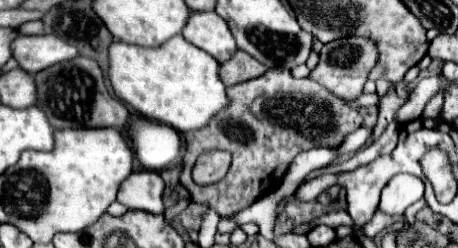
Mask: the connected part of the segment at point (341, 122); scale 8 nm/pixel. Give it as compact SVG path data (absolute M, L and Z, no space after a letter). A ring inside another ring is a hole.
M272 68L256 80L230 86L228 98L230 104L212 116L204 128L184 132L186 154L180 172L180 184L190 192L192 200L216 208L220 216L244 210L262 190L280 184L296 154L318 146L340 146L362 124L362 116L344 100L308 78L296 80L286 68ZM216 148L230 152L232 164L220 182L198 186L190 174L192 166L200 154Z

